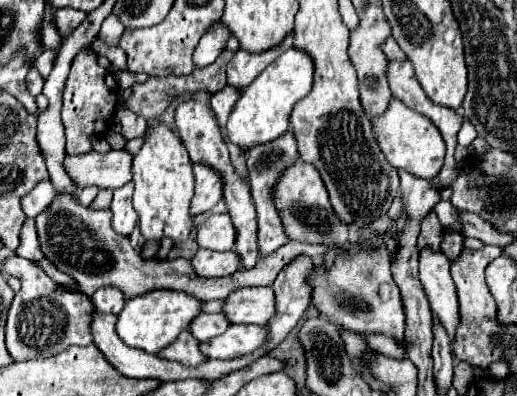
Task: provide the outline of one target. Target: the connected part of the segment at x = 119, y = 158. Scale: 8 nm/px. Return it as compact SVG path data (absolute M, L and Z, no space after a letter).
M111 149L105 155L91 151L81 157L65 157L65 169L79 187L97 185L101 189L117 189L131 181L131 163L133 155L125 149Z

